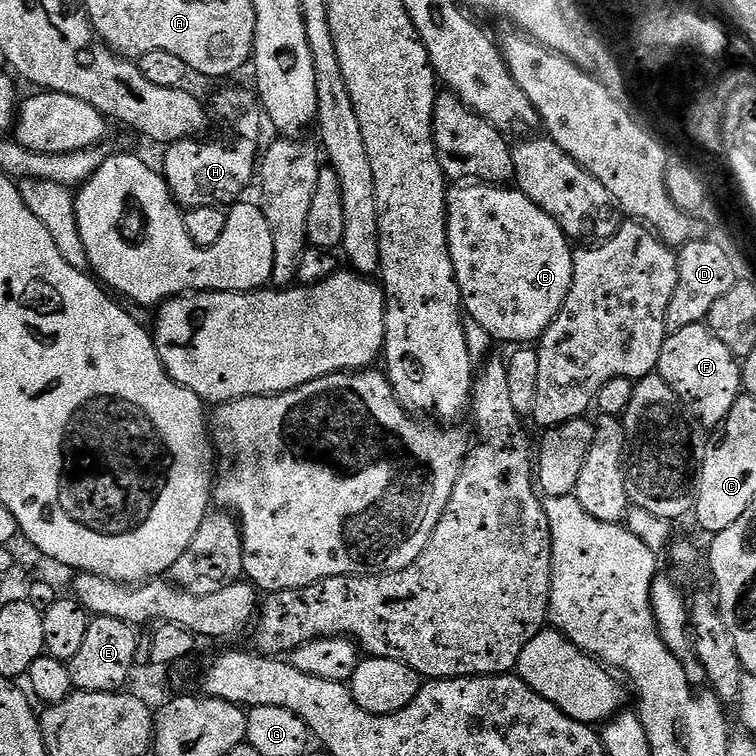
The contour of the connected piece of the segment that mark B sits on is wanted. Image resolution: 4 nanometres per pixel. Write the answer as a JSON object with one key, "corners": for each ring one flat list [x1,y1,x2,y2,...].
{"corners":[[468,182,463,186,452,186,448,189,448,245,450,246,450,258,454,262,456,281,460,287,462,308,471,321,484,327,492,336,493,341,499,343,501,340,504,344,512,344,511,346,528,346,539,341,540,337,544,335,544,331,552,325,554,318,562,310,562,306,566,302,566,294,570,294,574,248,567,234,558,226,558,222,554,222,554,218,550,218,550,214,546,214,541,208,534,206,534,202,530,202,530,198,526,198,526,194,515,187]]}

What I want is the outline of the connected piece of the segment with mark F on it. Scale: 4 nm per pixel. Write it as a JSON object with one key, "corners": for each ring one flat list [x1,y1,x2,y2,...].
{"corners":[[707,323,686,326,665,335,658,375,670,386,670,390,674,390,685,409,697,421,701,420,699,423,705,429,719,429,734,402,742,395,741,361,724,343,718,342]]}

